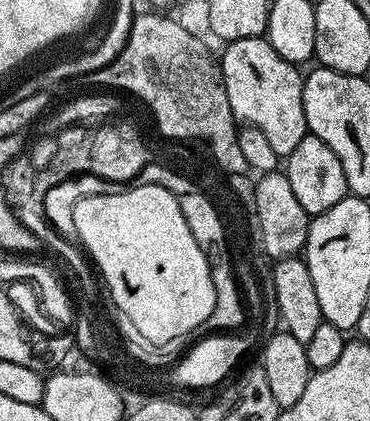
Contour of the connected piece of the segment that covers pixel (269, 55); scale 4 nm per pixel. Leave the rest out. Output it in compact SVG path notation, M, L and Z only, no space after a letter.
M266 36L229 41L224 49L227 50L223 57L221 53L223 86L225 95L229 95L231 114L236 122L257 127L257 131L269 139L273 151L286 159L293 147L309 135L303 106L304 74L298 73L292 62L281 59Z

